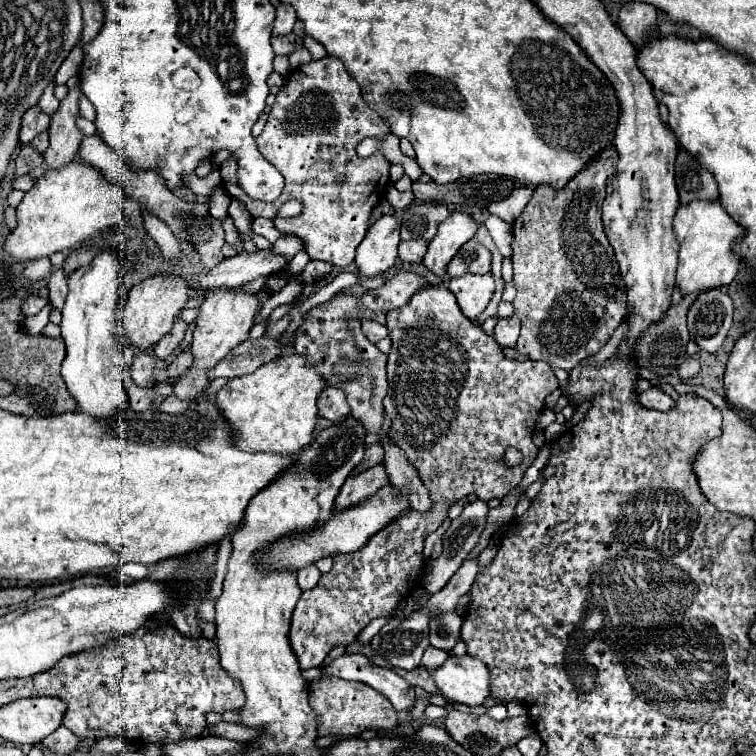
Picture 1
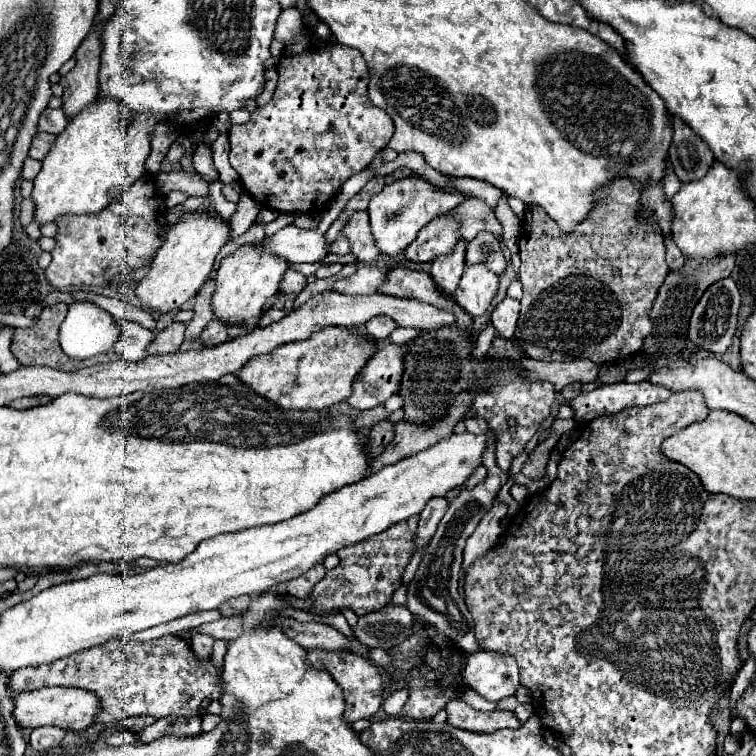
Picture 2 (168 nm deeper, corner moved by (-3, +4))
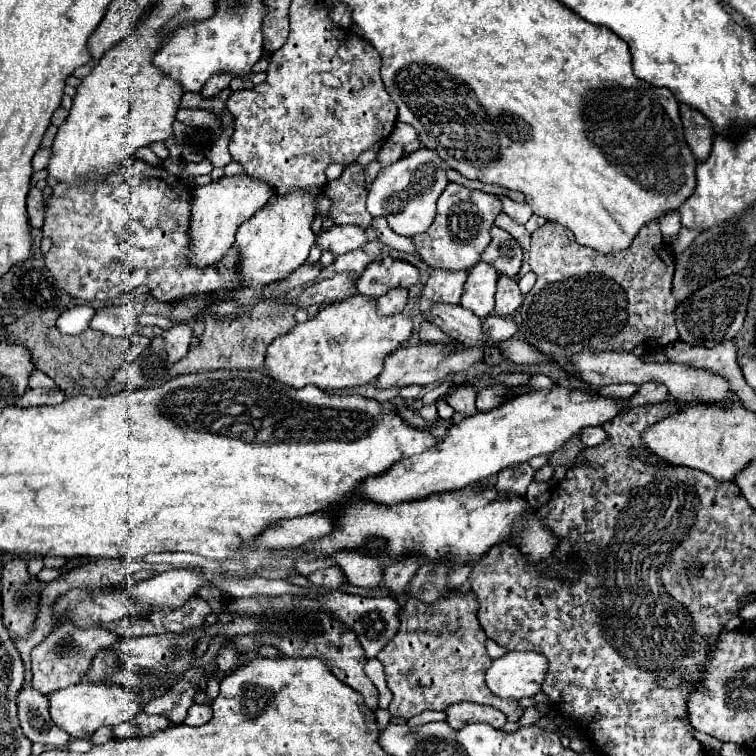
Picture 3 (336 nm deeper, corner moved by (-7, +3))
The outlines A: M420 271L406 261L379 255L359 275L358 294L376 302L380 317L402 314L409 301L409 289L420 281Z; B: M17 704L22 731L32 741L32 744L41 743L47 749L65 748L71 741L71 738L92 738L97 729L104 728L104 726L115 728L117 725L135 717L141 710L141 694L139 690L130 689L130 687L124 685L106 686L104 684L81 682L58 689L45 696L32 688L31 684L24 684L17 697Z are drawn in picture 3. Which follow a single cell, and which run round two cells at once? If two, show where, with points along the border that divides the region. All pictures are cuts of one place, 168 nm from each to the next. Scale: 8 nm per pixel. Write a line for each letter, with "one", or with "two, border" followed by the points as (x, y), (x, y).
A: two, border (407, 290), (398, 287), (392, 288), (375, 299)
B: two, border (45, 696), (44, 699), (48, 705), (49, 717), (71, 737)

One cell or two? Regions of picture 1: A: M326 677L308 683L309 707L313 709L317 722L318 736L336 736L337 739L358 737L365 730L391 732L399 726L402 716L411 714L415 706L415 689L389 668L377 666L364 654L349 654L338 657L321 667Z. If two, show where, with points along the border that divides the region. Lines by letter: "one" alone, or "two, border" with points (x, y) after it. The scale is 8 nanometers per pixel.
A: two, border (326, 675), (330, 674), (343, 679), (367, 683), (376, 689), (401, 716)

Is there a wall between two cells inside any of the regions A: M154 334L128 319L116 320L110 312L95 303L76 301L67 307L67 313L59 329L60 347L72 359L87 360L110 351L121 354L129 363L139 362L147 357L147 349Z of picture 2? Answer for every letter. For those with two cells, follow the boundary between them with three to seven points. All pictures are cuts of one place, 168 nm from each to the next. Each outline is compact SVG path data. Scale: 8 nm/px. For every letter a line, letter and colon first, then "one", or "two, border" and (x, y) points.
A: two, border (116, 320), (115, 323), (119, 329), (119, 337), (113, 345), (113, 350)

